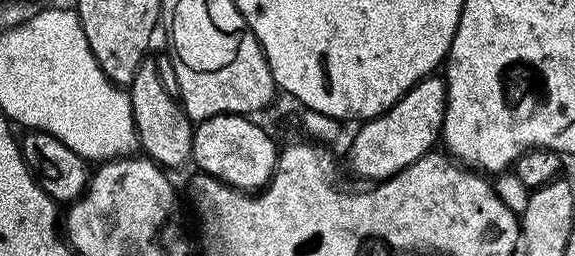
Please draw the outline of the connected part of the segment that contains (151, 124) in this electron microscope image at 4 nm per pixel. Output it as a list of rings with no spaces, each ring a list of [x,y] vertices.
[[[144,59],[129,86],[129,95],[140,149],[164,170],[179,168],[183,163],[188,163],[193,146],[193,121],[183,111],[180,101],[165,91],[154,59]]]

